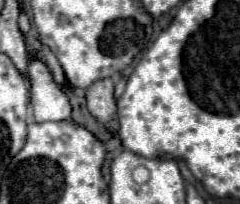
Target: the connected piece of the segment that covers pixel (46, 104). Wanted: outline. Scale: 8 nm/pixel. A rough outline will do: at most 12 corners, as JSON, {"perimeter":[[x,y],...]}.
{"perimeter":[[44,62],[28,66],[36,122],[70,118],[70,102]]}

